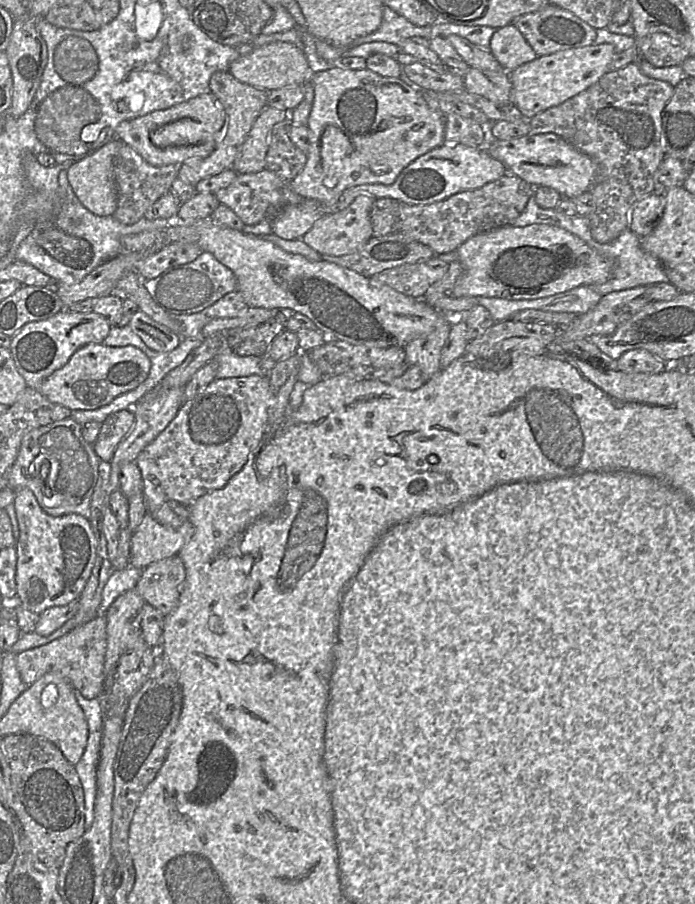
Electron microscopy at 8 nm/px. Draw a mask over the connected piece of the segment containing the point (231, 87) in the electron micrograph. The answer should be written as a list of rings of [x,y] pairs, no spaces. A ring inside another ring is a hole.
[[[217,71],[212,74],[209,92],[222,103],[226,118],[222,129],[217,133],[213,152],[207,157],[187,161],[178,166],[178,178],[193,187],[205,178],[233,168],[234,161],[254,121],[267,106],[268,91],[245,84],[228,71]]]

